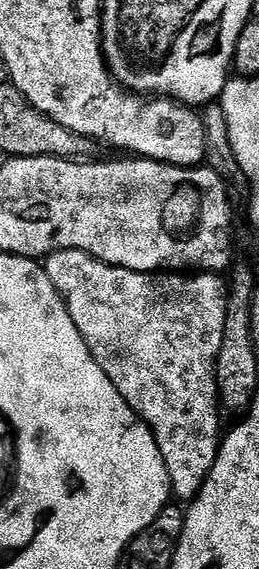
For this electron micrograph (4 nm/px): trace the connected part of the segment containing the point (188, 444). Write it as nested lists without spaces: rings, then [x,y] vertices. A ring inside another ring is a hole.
[[[59,250],[53,252],[50,256],[44,257],[43,267],[45,272],[53,279],[53,283],[61,289],[61,295],[65,297],[65,302],[69,306],[69,313],[85,336],[85,341],[93,352],[93,357],[97,359],[99,366],[103,366],[103,370],[111,378],[111,382],[119,390],[119,394],[123,394],[125,401],[148,424],[149,429],[153,432],[153,437],[157,439],[157,445],[163,454],[163,462],[169,471],[172,495],[176,499],[178,496],[179,499],[185,500],[181,502],[192,502],[205,484],[206,476],[215,466],[215,458],[219,454],[223,439],[223,428],[221,432],[222,409],[219,407],[219,391],[217,388],[217,359],[223,346],[223,336],[227,326],[227,310],[229,309],[231,295],[226,281],[224,284],[220,275],[211,272],[170,274],[165,270],[160,272],[136,272],[126,268],[117,268],[114,264],[105,264],[101,260],[95,259],[91,253],[83,250]]]

